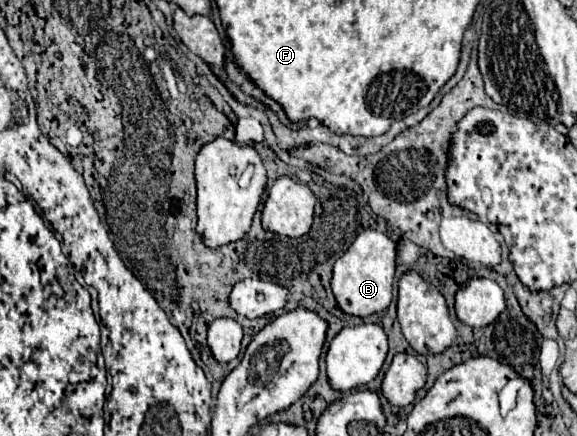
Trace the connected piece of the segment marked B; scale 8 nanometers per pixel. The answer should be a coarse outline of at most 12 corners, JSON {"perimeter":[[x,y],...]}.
{"perimeter":[[366,229],[334,263],[346,315],[390,305],[396,245]]}

